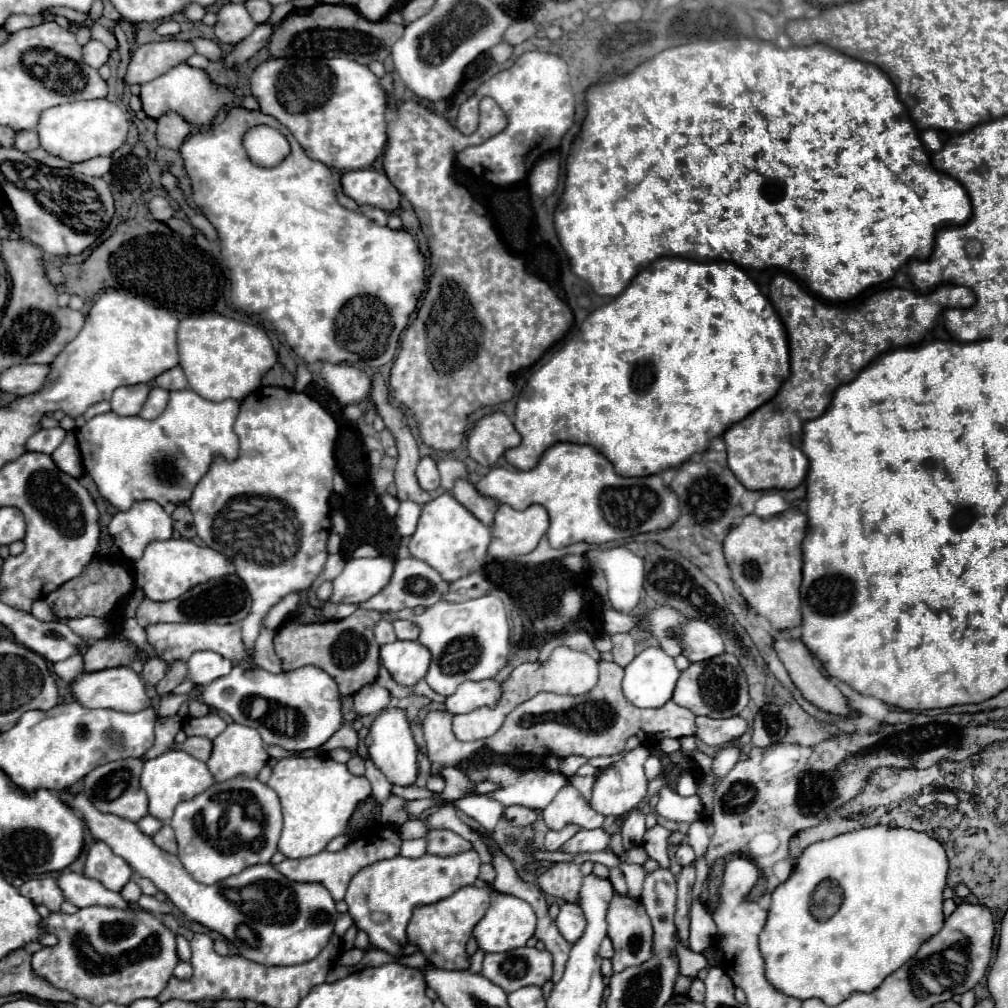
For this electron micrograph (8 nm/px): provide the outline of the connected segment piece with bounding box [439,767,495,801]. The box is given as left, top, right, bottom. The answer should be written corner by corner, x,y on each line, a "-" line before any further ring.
446,767
441,770
441,775
445,779
445,789
439,795
443,801
453,801
459,797
465,797
469,793
481,793
481,791
493,791
493,783
481,783
473,787
467,777
457,769
457,767

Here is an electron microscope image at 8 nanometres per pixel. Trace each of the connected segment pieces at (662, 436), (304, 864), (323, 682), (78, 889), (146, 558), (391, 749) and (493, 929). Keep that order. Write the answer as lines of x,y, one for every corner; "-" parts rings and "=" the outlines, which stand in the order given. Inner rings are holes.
661,257
653,261
647,269
643,269
631,283
629,287
615,297
611,303
595,309
581,329
559,349
555,355
539,367
539,371
533,373
529,383
523,389
523,395
517,401
515,407
515,429
523,437
519,447
513,447
505,453
507,461
521,469
529,471
539,463
539,455
547,451
547,447
559,443
559,441
569,441
569,443
587,443
595,447
595,451
607,455
611,459
615,473
617,475
627,475
627,477
643,477
643,475
657,475
661,471
679,467
679,463
687,463
687,459
695,453
705,453
711,447
711,441
717,437
723,437
727,427
731,423
739,423
739,419
745,419
755,411
755,407
761,407
767,403
767,399
775,397
775,391
787,381
789,371
789,347
787,347
787,333
785,327
769,303
767,297
759,291
758,284
743,271
739,265
731,261
689,261
689,259
679,259
679,257
=
383,829
381,835
371,835
365,839
357,839
353,843
349,843
345,849
337,851
337,853
329,853
329,851
321,851
313,857
305,857
305,859
285,859
283,863
273,865
279,873
283,873
287,879
291,881
305,881
305,883
321,883
329,889
333,899
343,899
349,881
363,869
369,867
371,863
377,863
381,859
391,859
399,855
399,847
401,847
401,839
397,835
397,831
391,829
=
313,665
295,671
285,671
279,675
267,673
259,667
233,667
229,675
223,675
207,685
193,685
190,699
183,703
178,712
181,717
188,715
188,705
191,701
201,701
217,711
229,713
237,723
255,727
261,733
265,745
281,745
285,749
319,749
343,725
337,685
325,671
-
259,699
267,703
267,709
263,713
255,711
255,701
=
63,873
63,875
59,875
59,887
63,889
65,899
71,901
77,907
103,905
103,907
127,909
127,903
123,901
123,897
119,893
107,891
99,881
87,879
81,873
=
191,539
155,541
145,549
145,555
133,563
135,583
153,601
177,599
191,587
195,587
199,583
207,583
209,579
215,579
215,577
229,575
233,571
235,571
235,567
225,555
221,555
219,551
213,551
209,547
201,547
201,545
193,543
=
385,707
371,723
369,735
365,739
371,761
385,773
385,777
395,785
413,785
417,779
417,745
409,725
405,709
=
495,891
491,893
491,907
487,915
473,929
473,937
483,953
505,953
523,947
529,941
529,937
533,937
535,925
537,925
537,917
527,901

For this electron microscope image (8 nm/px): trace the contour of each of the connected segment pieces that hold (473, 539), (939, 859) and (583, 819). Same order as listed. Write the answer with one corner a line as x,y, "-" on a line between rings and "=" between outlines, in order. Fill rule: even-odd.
443,493
423,505
417,531
411,535
409,551
415,559
429,563
447,583
467,577
477,571
487,557
487,547
491,543
491,529
475,519
451,493
=
875,825
809,845
801,853
793,875
771,895
769,917
759,935
759,949
765,959
767,981
789,997
801,1001
817,997
827,1005
839,1005
855,991
875,991
887,975
907,963
907,959
911,959
927,939
939,933
943,925
945,885
947,857
943,845
925,833
-
825,879
837,881
845,897
833,917
819,921
811,913
811,895
=
569,783
559,791
559,795
543,809
543,819
549,829
563,829
567,823
579,823
583,827
603,825
603,815
593,811
581,793

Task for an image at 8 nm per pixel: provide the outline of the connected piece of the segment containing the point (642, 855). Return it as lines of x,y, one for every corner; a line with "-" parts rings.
633,847
623,857
625,863
645,863
647,859
649,859
649,855
647,855
647,851
643,847

